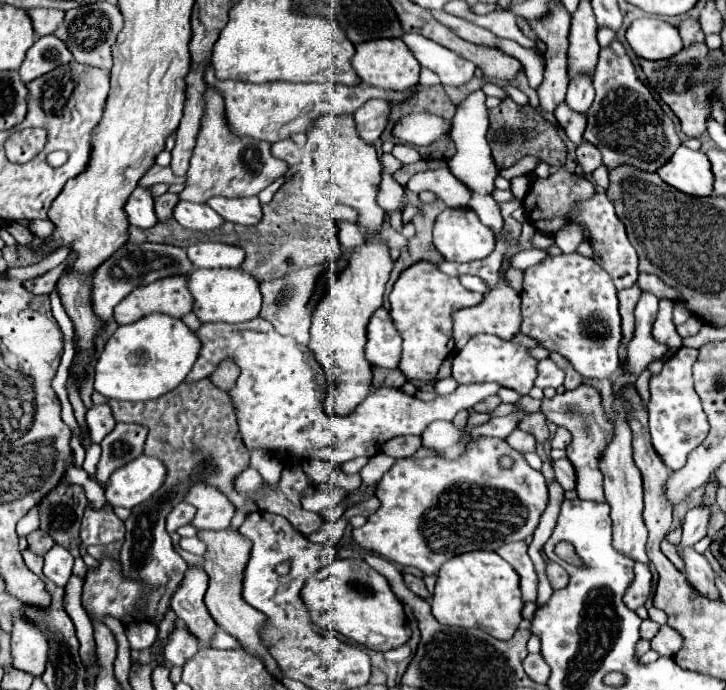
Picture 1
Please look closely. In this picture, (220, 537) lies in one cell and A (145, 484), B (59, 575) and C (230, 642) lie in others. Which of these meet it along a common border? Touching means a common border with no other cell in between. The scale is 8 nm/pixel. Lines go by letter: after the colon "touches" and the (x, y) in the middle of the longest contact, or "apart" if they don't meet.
A: apart
B: apart
C: touches (232, 636)

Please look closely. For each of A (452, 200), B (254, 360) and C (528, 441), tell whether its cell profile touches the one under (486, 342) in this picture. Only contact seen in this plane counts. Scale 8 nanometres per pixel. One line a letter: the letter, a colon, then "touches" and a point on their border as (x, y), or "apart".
A: apart
B: touches (481, 382)
C: apart

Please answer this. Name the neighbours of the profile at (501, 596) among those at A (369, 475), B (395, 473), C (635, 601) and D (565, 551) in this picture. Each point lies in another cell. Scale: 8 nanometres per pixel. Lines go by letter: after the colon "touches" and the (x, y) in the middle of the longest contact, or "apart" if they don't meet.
A: apart
B: touches (464, 553)
C: apart
D: apart

